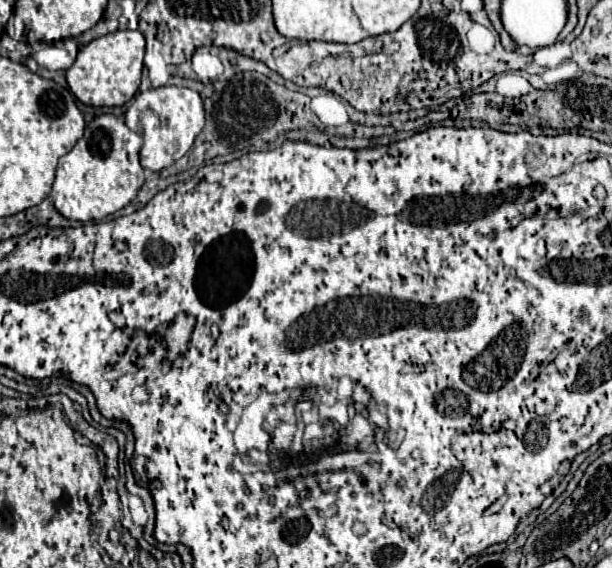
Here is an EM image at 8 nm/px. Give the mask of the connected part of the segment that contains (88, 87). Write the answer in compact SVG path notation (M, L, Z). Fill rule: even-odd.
M114 31L98 37L78 51L74 65L66 71L70 91L84 103L94 107L116 107L128 103L138 87L144 59L144 35L140 31Z

